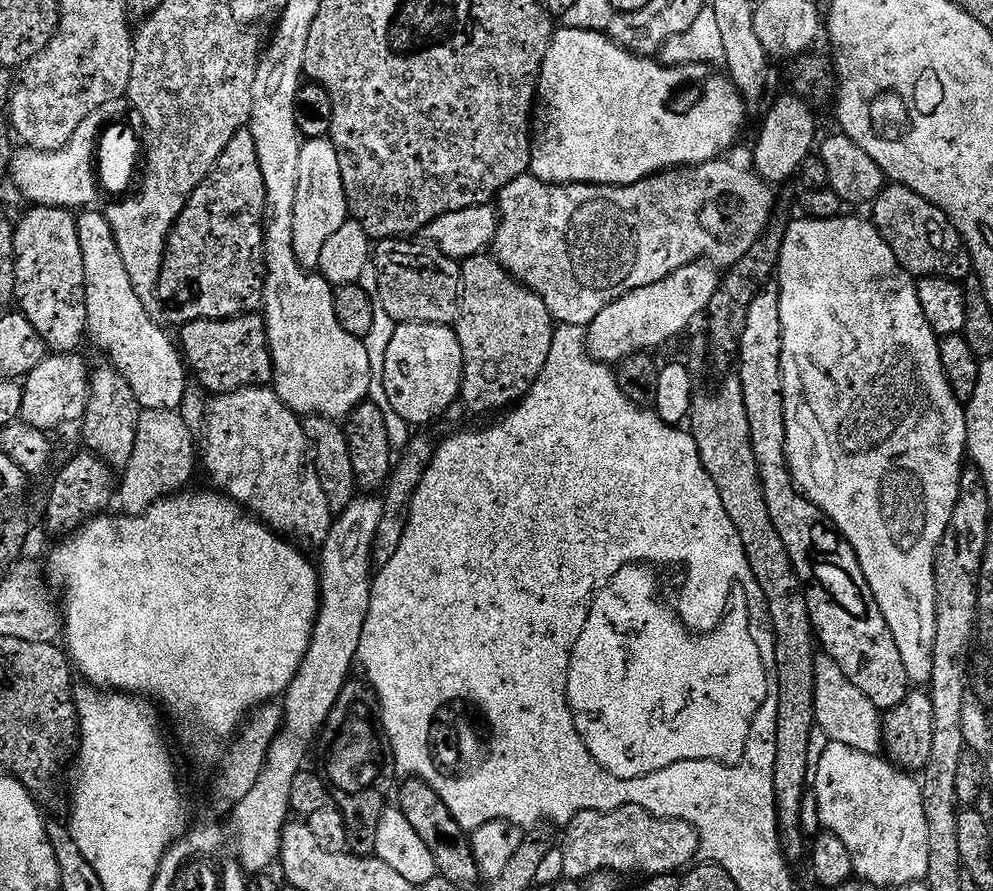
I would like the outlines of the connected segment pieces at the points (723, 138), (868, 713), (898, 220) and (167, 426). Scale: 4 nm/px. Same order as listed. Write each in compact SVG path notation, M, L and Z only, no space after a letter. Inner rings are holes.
M557 27L542 62L532 121L530 172L543 184L572 184L572 152L576 152L576 160L580 160L580 152L588 152L588 184L599 184L601 180L628 180L636 184L669 168L707 164L735 146L748 116L747 107L732 77L711 64L670 68L659 59L637 56L603 31ZM572 64L620 64L620 84L616 84L620 92L612 92L608 84L604 84L604 92L596 92L596 88L588 92L588 72L580 72L580 68L572 72Z
M827 654L816 657L813 706L819 731L824 731L831 743L845 744L871 756L881 755L885 747L881 709L872 704L870 698L866 698L866 694L862 694L862 690L858 690L858 686L850 682L850 678L846 678L846 674L836 665L834 658Z
M889 183L885 191L871 205L871 223L876 225L880 237L890 246L903 268L913 277L938 276L945 280L964 282L973 275L972 255L950 218L938 206L926 202L914 190L901 184Z
M152 406L143 409L139 416L136 440L134 442L133 461L124 471L118 484L119 493L126 498L125 511L130 514L143 512L154 501L164 499L165 496L183 491L198 468L198 448L194 446L195 433L181 418L179 411L166 406Z

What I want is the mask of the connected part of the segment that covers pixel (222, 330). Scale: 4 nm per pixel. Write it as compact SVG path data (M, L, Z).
M260 314L232 316L228 320L195 320L179 329L178 344L187 367L200 379L199 387L209 393L235 393L248 390L251 384L268 384L272 378L272 352L268 348L268 332L264 329L264 317Z

